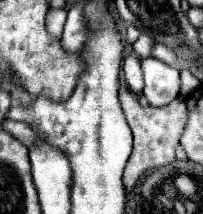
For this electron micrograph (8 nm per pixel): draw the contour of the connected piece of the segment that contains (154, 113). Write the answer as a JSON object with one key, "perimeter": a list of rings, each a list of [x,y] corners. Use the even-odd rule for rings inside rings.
{"perimeter":[[[121,82],[119,86],[119,100],[121,100],[121,108],[125,112],[125,118],[129,122],[129,128],[133,132],[133,152],[129,156],[129,162],[125,166],[125,174],[123,174],[123,186],[125,192],[131,192],[139,178],[153,168],[163,168],[165,164],[173,164],[175,160],[175,148],[179,144],[181,132],[185,130],[185,120],[187,120],[187,104],[185,98],[175,98],[171,104],[167,104],[165,108],[153,108],[147,106],[143,108],[137,100],[137,96],[133,92],[129,92],[129,88]]]}

